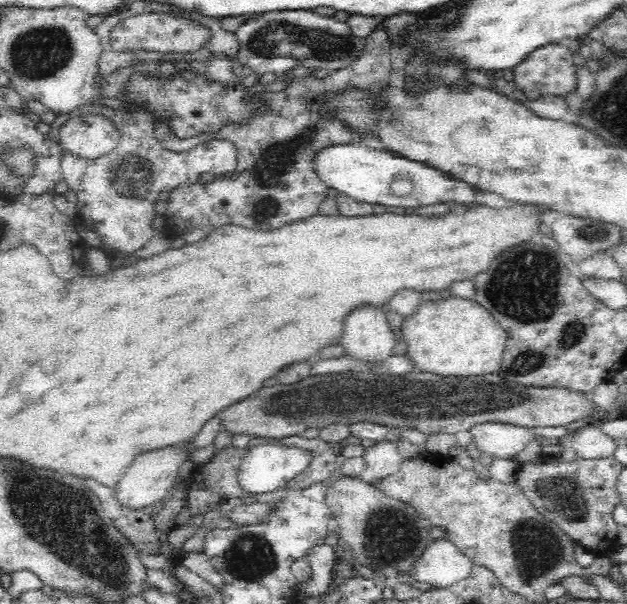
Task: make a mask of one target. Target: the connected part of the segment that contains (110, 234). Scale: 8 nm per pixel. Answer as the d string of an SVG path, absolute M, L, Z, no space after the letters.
M98 104L78 108L71 114L57 114L51 124L49 138L60 143L61 131L73 116L92 112L110 119L120 132L119 143L114 150L94 159L82 160L78 155L64 153L61 156L61 173L70 190L77 194L77 211L88 230L102 238L102 250L108 255L134 254L146 246L157 232L152 226L154 205L158 194L170 193L179 186L203 182L227 176L237 165L237 150L228 140L214 139L184 152L168 150L155 137L154 117L150 113L122 113L112 107Z

